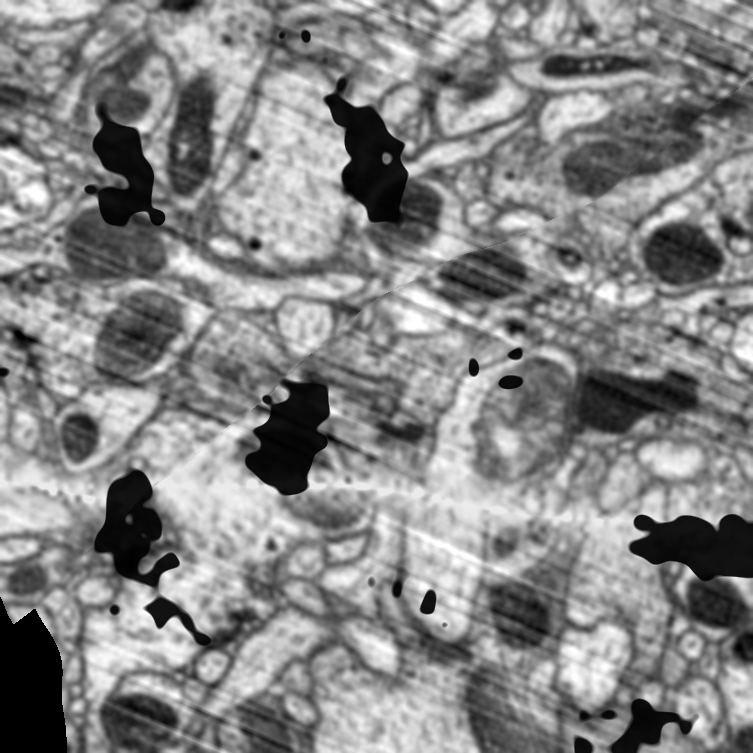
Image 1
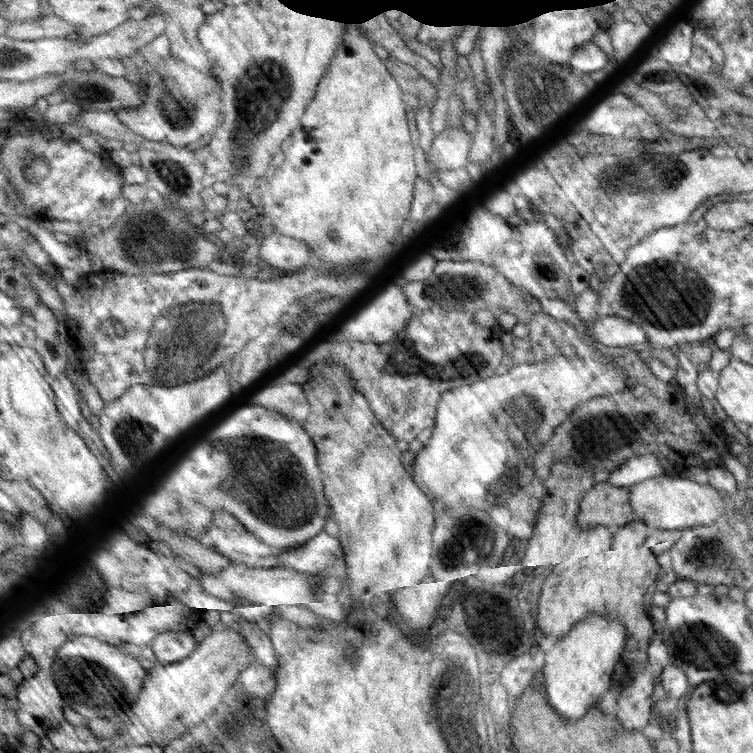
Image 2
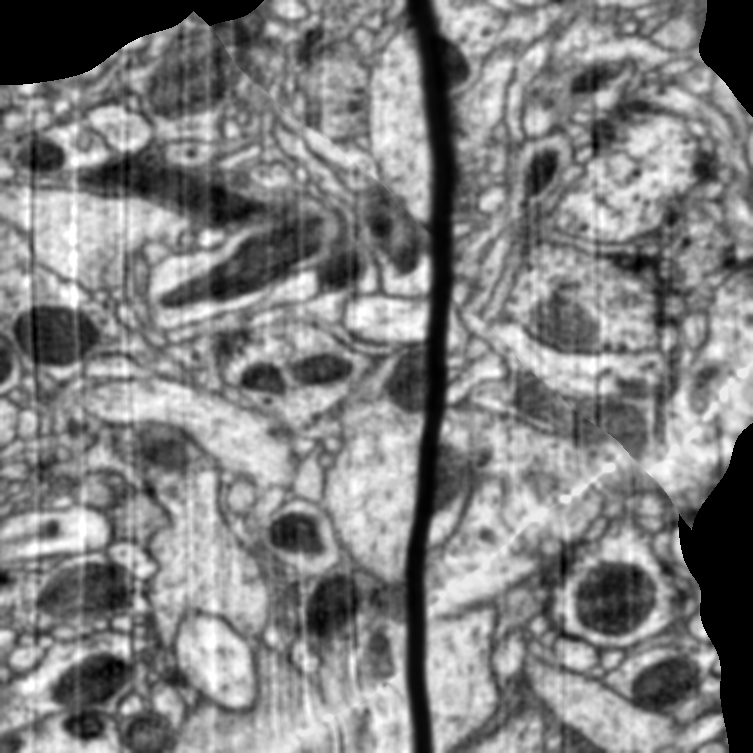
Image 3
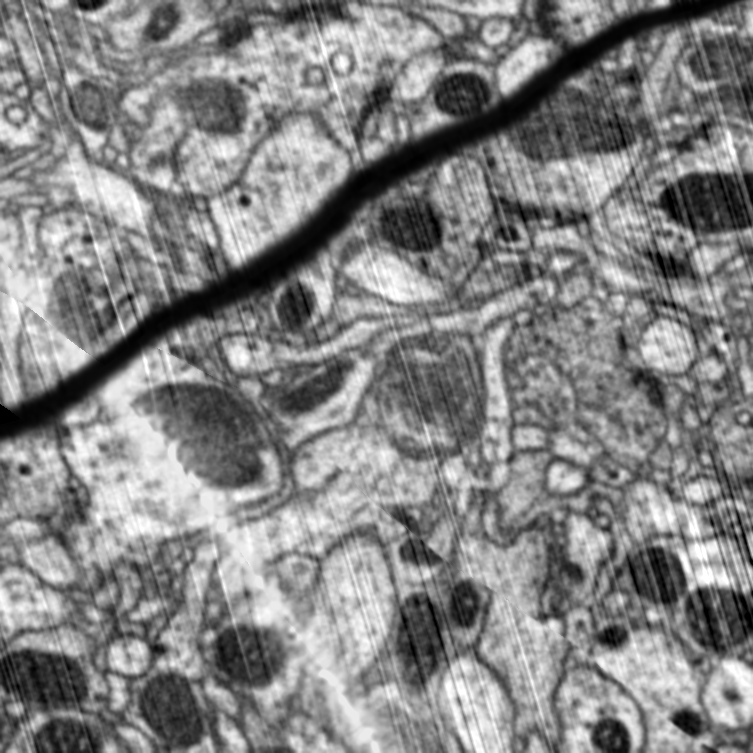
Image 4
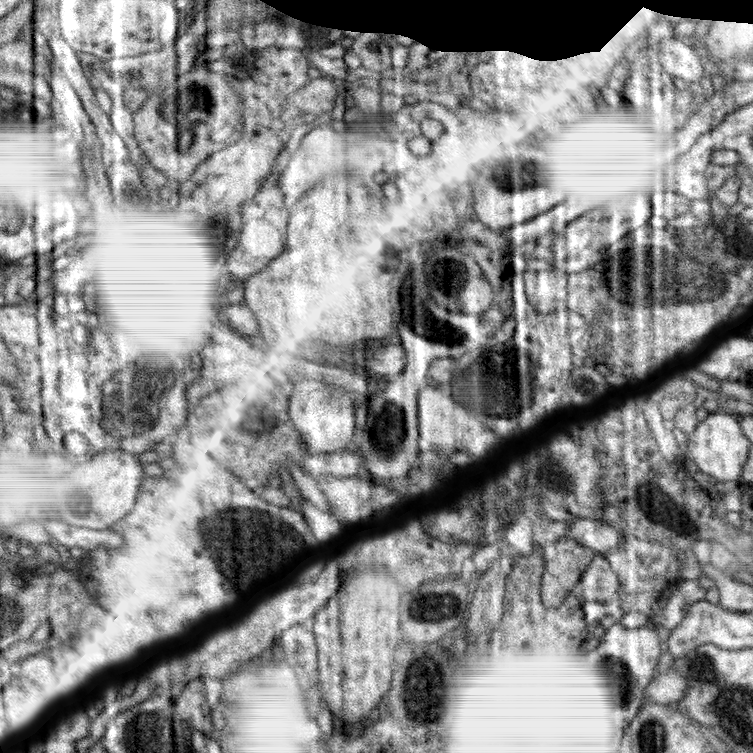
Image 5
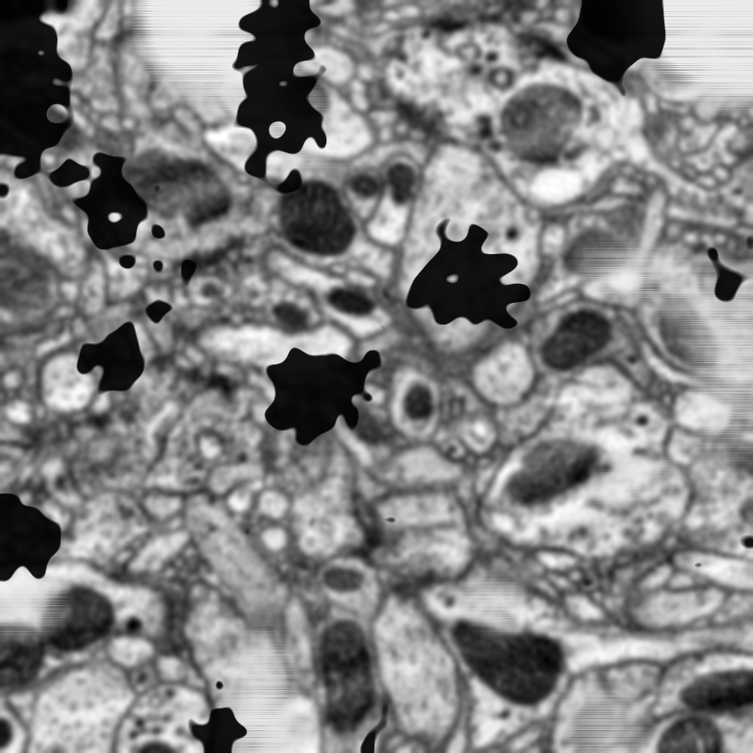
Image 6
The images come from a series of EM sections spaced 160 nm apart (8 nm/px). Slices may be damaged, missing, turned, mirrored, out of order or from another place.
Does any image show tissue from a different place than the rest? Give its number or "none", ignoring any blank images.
none

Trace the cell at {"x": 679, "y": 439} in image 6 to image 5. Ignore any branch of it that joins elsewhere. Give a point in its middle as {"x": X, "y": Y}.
{"x": 68, "y": 536}

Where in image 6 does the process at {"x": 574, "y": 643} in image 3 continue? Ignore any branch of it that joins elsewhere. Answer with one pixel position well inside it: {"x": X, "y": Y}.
{"x": 623, "y": 683}

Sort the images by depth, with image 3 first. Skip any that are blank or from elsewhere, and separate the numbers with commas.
3, 2, 1, 5, 4, 6

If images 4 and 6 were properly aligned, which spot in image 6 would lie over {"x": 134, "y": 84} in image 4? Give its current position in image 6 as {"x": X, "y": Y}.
{"x": 617, "y": 105}

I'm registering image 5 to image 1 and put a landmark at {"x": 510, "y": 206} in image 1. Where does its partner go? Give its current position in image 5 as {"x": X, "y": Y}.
{"x": 553, "y": 300}

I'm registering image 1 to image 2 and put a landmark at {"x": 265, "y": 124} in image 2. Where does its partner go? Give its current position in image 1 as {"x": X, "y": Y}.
{"x": 210, "y": 116}

